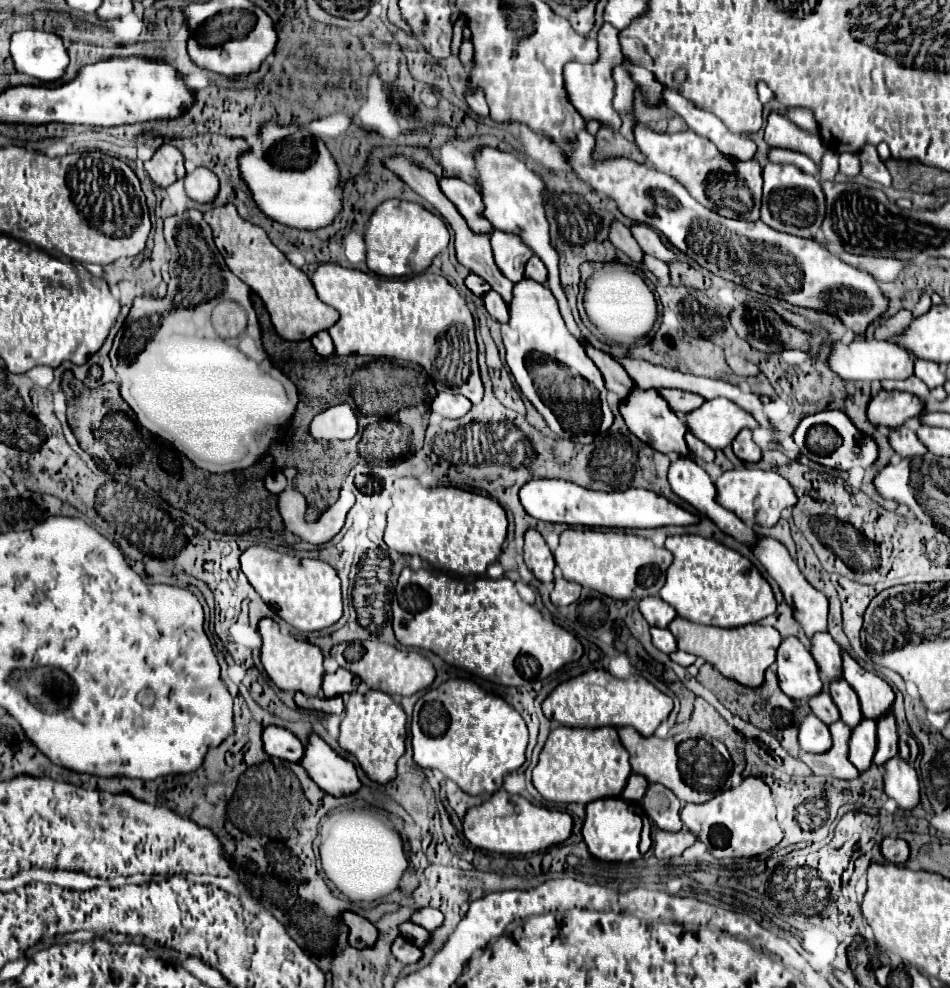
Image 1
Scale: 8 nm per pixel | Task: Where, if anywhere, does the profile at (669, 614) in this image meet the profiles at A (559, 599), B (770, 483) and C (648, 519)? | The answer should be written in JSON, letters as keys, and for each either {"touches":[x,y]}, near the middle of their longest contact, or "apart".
{"A":"apart","B":"apart","C":"apart"}

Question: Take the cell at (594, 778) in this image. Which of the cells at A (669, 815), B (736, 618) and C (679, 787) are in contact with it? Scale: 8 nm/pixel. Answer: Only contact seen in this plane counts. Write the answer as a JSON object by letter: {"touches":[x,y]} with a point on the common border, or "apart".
{"A":"apart","B":"apart","C":{"touches":[625,749]}}

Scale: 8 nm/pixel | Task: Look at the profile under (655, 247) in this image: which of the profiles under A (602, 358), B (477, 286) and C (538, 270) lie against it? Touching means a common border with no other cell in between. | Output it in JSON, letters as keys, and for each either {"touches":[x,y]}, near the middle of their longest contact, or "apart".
{"A":"apart","B":"apart","C":"apart"}

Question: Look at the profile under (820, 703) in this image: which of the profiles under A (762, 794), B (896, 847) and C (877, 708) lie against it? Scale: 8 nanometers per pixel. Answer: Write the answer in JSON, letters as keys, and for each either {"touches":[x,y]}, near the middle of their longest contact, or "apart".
{"A":"apart","B":"apart","C":"apart"}

